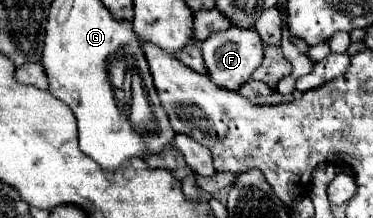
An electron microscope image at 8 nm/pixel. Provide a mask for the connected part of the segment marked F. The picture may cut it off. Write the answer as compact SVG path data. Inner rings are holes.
M231 27L227 31L211 33L211 37L207 37L201 45L201 53L205 59L205 67L209 71L209 77L217 87L229 89L229 91L239 91L239 87L263 63L263 49L265 49L265 43L261 41L259 33L255 33L255 29L243 29L243 27Z

